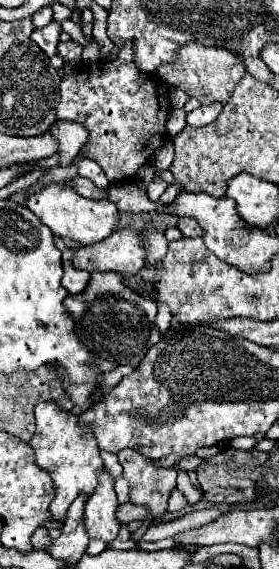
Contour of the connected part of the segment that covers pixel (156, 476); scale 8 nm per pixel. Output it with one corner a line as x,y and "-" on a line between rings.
134,449
120,451
118,459
124,467
122,477
130,483
130,503
148,509
142,526
130,535
131,540
139,542
150,523
166,513
170,493
176,487
176,471
154,467
152,459
142,457

